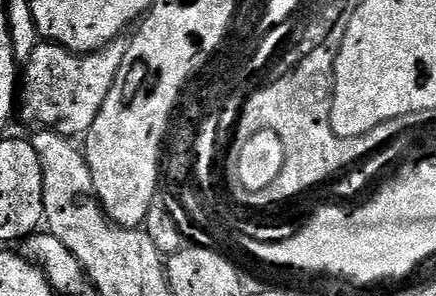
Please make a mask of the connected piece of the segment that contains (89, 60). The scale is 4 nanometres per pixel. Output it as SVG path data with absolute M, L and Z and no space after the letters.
M118 40L92 54L75 54L56 44L35 47L19 86L19 114L37 126L33 128L55 128L66 136L88 135L126 65L127 46L123 43Z

